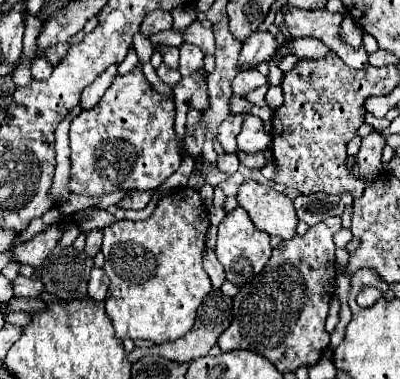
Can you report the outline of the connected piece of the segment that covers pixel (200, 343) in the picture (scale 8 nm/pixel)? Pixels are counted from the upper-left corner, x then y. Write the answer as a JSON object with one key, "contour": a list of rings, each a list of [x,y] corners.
{"contour":[[[213,289],[201,303],[199,311],[197,311],[197,321],[195,321],[195,327],[181,339],[177,341],[169,341],[169,343],[163,343],[163,345],[155,345],[151,349],[133,349],[133,353],[127,355],[127,359],[133,363],[145,355],[159,355],[159,357],[167,357],[171,361],[179,361],[179,363],[189,363],[191,359],[197,359],[197,357],[203,357],[209,353],[209,349],[217,343],[219,335],[231,325],[231,319],[233,319],[233,299],[231,297],[225,297],[219,289]]]}

